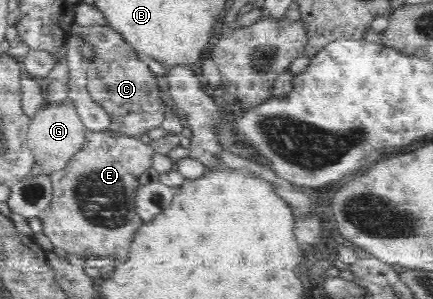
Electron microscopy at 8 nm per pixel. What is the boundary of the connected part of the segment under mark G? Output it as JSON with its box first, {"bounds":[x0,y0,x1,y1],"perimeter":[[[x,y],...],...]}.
{"bounds":[27,101,84,174],"perimeter":[[[66,101],[60,105],[46,104],[31,117],[27,127],[28,146],[33,151],[35,162],[43,169],[43,173],[51,174],[62,169],[84,144],[84,124],[74,108],[74,104]]]}

